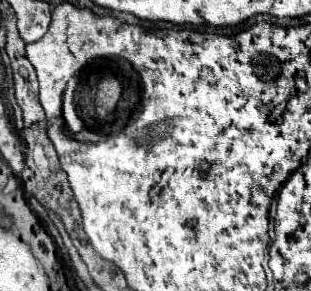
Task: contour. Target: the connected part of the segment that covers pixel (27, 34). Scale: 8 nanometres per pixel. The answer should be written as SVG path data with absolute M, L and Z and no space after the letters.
M17 25L17 29L25 43L33 43L45 35L45 29L49 29L49 25Z

